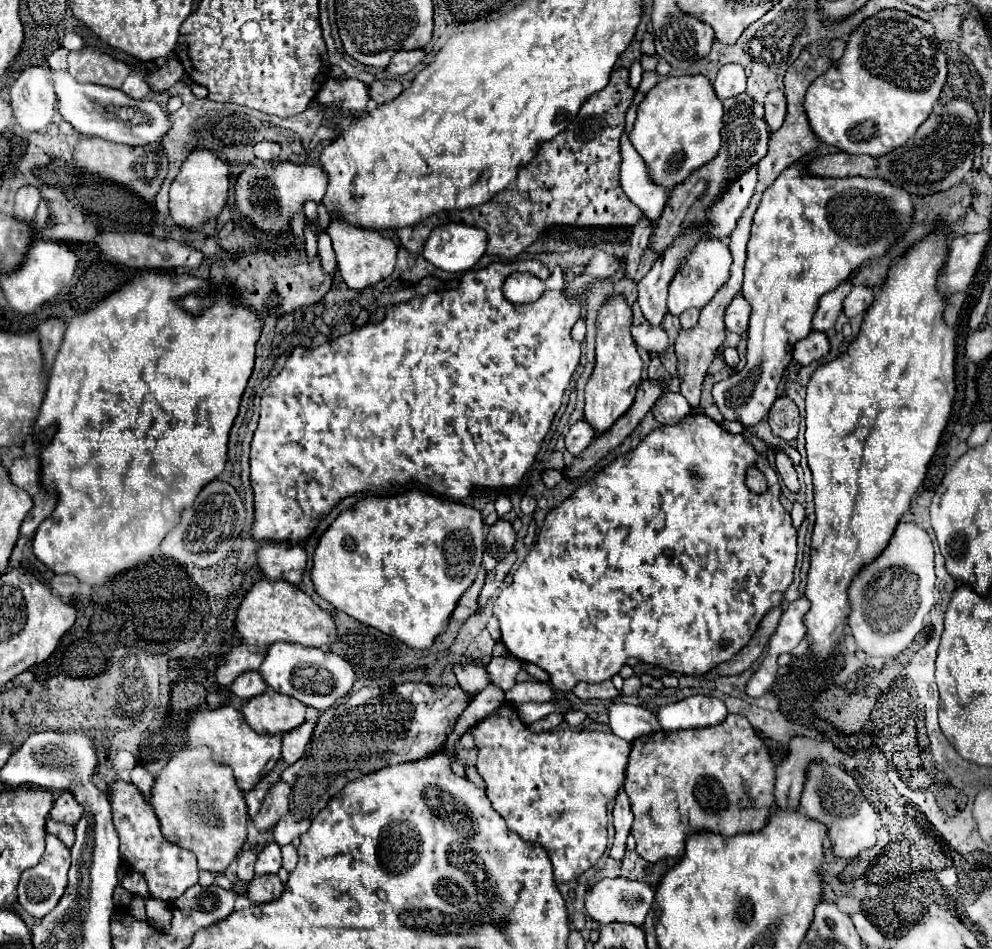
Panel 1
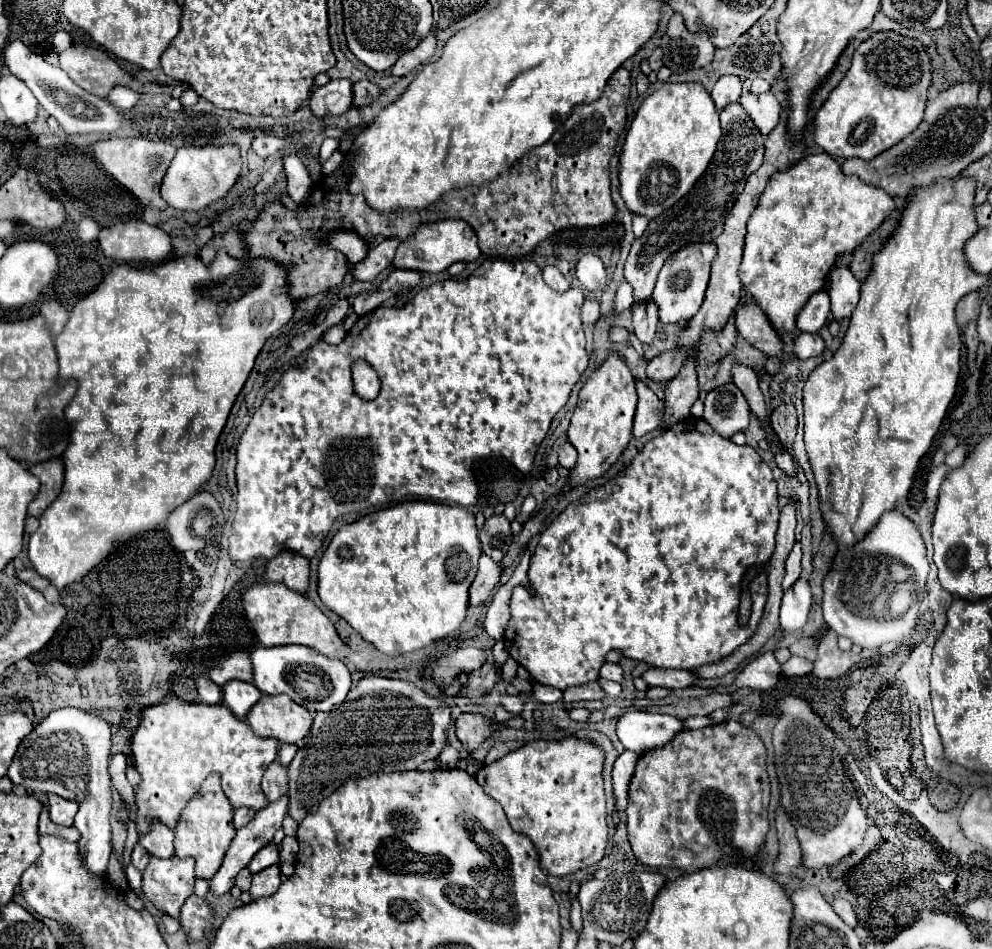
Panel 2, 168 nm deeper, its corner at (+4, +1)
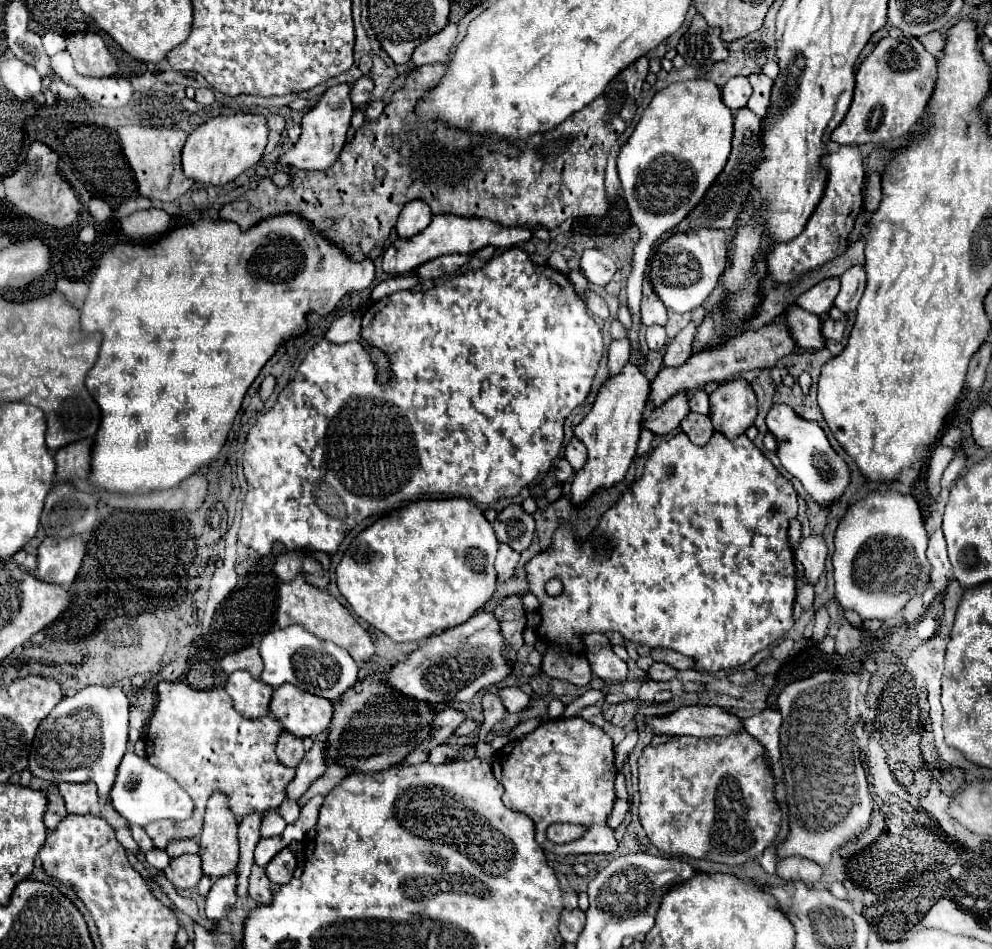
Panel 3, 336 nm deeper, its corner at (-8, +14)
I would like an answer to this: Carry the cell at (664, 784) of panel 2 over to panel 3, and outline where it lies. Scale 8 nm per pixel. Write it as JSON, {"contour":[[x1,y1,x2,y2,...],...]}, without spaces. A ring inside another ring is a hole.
{"contour":[[741,731,737,735,707,737,707,739,673,737,669,743,645,747,645,751,639,759,639,793,641,793,639,819,641,819,641,825,647,833,647,837,651,839,651,843,665,855,687,855,687,857,693,857,693,859,711,859,711,855,715,855,713,863,725,863,725,865,741,865,749,859,761,857,761,853,775,841,775,837,779,833,779,827,781,827,781,809,779,809,779,803,775,801,775,795,773,795,775,793,775,779,765,765,763,751,765,751,765,747,757,739,753,739,747,731]]}

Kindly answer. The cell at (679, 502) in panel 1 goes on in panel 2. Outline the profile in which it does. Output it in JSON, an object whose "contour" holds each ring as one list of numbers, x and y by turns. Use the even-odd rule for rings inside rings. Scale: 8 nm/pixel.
{"contour":[[689,416,681,420,679,424,663,430,657,438,649,440,625,470,621,470,607,484,589,490,585,496,581,496,579,502,569,504,545,528,545,532,541,532,539,544,535,548,535,554,531,556,531,564,527,572,529,588,525,588,523,584,517,584,511,592,509,610,511,610,513,620,509,620,505,634,503,634,505,650,517,664,529,670,533,680,555,686,559,690,565,690,569,686,583,686,587,682,599,680,599,668,605,664,605,654,611,650,619,650,627,658,641,660,651,666,665,669,695,670,705,664,719,662,721,658,735,652,741,644,745,644,757,630,757,624,761,620,765,600,767,600,767,574,763,570,749,582,749,594,751,594,753,608,751,608,751,618,747,626,737,626,737,608,739,608,739,598,743,590,743,580,749,568,765,566,775,552,777,524,779,524,777,484,773,480,771,468,761,460,757,450,751,448,749,444,737,446,729,438,715,434,715,430,703,418]]}

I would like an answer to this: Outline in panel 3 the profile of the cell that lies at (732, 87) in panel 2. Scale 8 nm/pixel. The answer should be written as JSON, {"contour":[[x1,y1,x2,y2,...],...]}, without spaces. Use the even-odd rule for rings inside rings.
{"contour":[[733,77,723,87,723,103,731,111,743,109,747,105,749,97,751,97,751,85,749,85,747,77]]}

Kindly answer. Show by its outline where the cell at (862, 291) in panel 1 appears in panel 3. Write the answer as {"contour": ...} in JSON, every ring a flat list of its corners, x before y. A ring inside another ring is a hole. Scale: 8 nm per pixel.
{"contour":[[855,265,841,275,841,291,835,299,835,307,841,309,845,315,853,313,859,305,859,299,865,291,865,269]]}

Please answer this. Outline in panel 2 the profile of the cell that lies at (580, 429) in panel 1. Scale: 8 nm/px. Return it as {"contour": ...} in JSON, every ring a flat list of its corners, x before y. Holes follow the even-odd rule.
{"contour":[[565,442,559,450,559,464,565,468,573,468,577,462,577,454,575,454,575,446,571,446,571,442]]}

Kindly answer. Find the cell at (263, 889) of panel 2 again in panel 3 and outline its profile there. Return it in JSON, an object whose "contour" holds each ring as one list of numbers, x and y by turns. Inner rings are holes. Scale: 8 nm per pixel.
{"contour":[[283,849,279,851,273,861,265,867,265,873,267,877,271,879,271,883,277,883,277,885,285,885,291,877,293,877,293,871,295,871,295,857,291,853,291,849]]}

